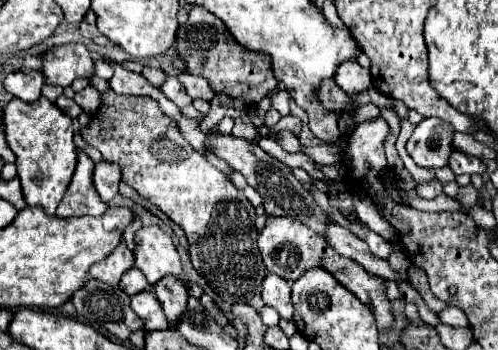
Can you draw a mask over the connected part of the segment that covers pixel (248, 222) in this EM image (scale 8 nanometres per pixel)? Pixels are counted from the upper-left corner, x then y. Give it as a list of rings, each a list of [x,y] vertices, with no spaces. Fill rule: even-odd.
[[[113,90],[103,92],[101,106],[91,116],[91,122],[81,128],[81,136],[103,154],[103,160],[121,166],[121,196],[143,204],[147,210],[155,204],[181,226],[189,240],[193,268],[225,302],[251,300],[261,290],[265,266],[257,248],[255,208],[223,172],[209,164],[203,154],[191,150],[191,144],[179,134],[177,122],[167,118],[153,98],[119,96]]]

